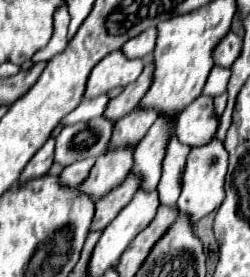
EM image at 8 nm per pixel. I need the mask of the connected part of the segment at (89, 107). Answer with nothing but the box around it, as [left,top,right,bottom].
[61,95,109,127]

